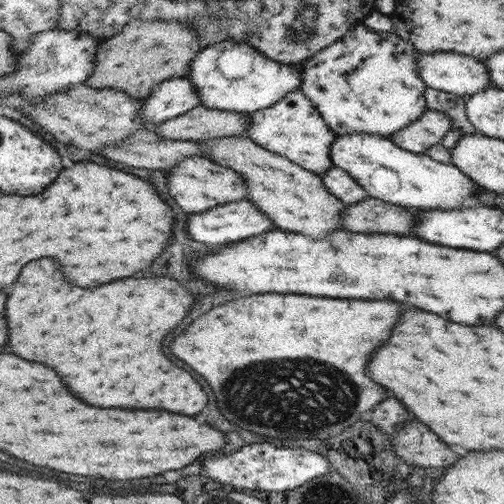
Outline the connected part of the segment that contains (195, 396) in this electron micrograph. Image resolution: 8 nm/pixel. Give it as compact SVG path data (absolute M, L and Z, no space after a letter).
M50 258L34 260L32 264L28 264L28 268L24 268L24 272L20 272L20 280L16 280L16 284L12 284L8 292L8 324L12 324L12 344L8 344L8 352L16 356L24 356L24 360L32 360L32 362L40 362L40 364L48 364L50 368L56 368L56 372L64 376L64 384L68 384L68 388L72 388L72 392L76 392L80 400L88 400L88 404L100 404L102 408L144 408L144 410L158 408L158 410L168 410L168 412L180 412L184 416L194 416L208 404L206 392L200 388L200 384L192 378L190 372L170 362L162 354L162 348L160 348L162 340L184 320L190 306L192 306L190 292L172 278L140 278L140 280L124 278L124 280L116 280L112 284L104 284L98 288L76 288L62 280L54 260Z

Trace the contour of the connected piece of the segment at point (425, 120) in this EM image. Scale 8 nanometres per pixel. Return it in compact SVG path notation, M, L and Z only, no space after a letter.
M424 111L420 119L408 124L404 130L390 135L390 140L416 154L427 153L431 146L442 142L442 137L450 131L452 122L444 112Z

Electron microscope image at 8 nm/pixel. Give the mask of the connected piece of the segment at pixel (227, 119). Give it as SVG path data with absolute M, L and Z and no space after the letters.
M202 105L183 115L158 123L154 131L168 140L205 141L211 138L247 136L248 112L212 110Z

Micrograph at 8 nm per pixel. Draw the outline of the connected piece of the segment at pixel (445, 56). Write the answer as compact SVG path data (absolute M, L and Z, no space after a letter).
M454 52L420 53L419 72L428 87L460 97L472 95L478 91L486 91L488 87L494 86L491 69L483 61L474 56Z

